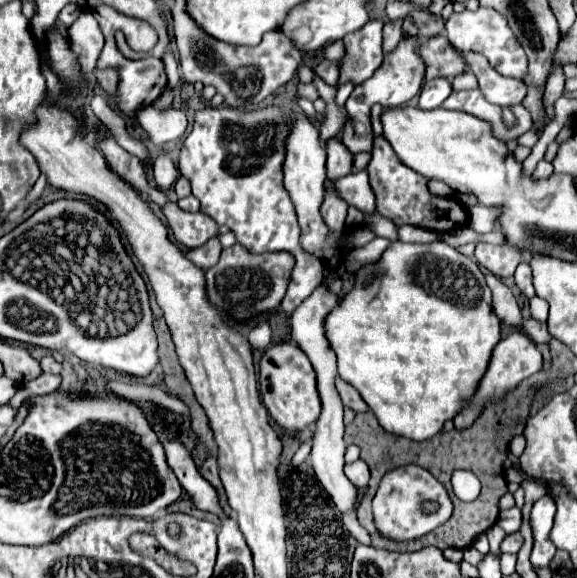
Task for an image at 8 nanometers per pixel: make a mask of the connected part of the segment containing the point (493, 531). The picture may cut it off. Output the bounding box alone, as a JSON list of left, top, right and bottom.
[488,524,506,552]

